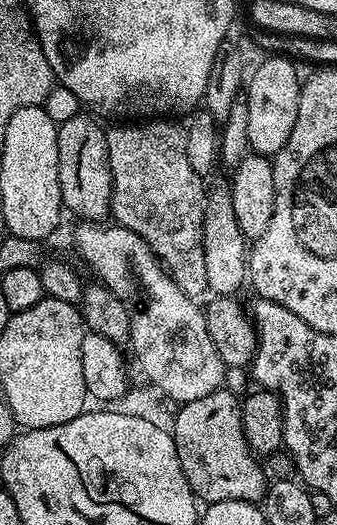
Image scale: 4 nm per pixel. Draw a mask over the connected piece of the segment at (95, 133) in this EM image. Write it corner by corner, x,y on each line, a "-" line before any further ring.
79,114
75,118
67,118
67,122
57,125
57,141
59,142
59,182
61,183
61,202
66,209
69,208
74,212
75,215
81,216
77,218
84,218
89,222
101,222
110,215
109,203
111,202
111,190
113,189
113,179
111,178
111,166
109,165
109,155
107,154
107,142
105,141
106,129
104,127
100,128
96,124
98,121
94,119
92,115
89,114

